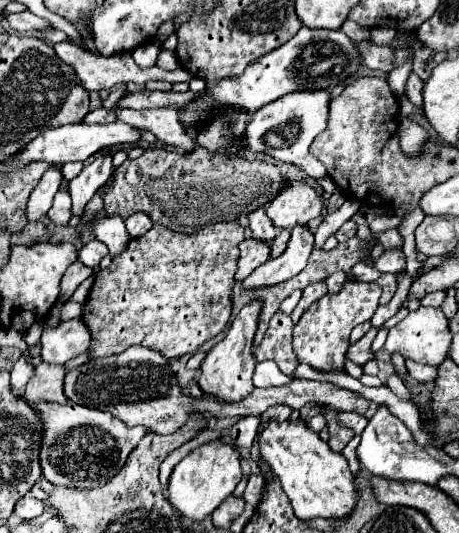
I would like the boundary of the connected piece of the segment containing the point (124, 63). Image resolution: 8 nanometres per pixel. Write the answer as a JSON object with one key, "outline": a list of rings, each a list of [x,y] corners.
{"outline":[[[63,41],[59,43],[59,49],[57,49],[57,55],[61,57],[61,61],[65,61],[67,65],[71,65],[79,77],[79,83],[89,91],[103,91],[103,89],[111,89],[119,83],[129,83],[133,81],[135,85],[145,85],[149,79],[161,79],[161,81],[169,81],[169,83],[179,83],[179,81],[191,81],[191,73],[187,73],[183,67],[179,69],[173,69],[173,71],[167,71],[167,69],[161,69],[161,67],[149,67],[149,69],[139,69],[131,57],[131,53],[117,53],[113,57],[103,57],[103,55],[95,55],[95,53],[89,53],[85,49],[79,49],[75,45],[71,45],[69,41]]]}

